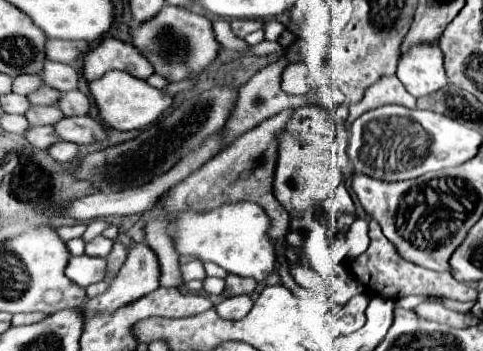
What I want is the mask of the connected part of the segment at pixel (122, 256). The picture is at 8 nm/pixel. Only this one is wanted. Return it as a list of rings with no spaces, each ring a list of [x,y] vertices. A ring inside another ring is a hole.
[[[114,243],[114,249],[112,249],[112,253],[108,255],[108,275],[106,275],[108,281],[116,277],[118,269],[120,269],[120,265],[122,265],[124,261],[126,261],[126,247],[124,247],[122,243]]]

